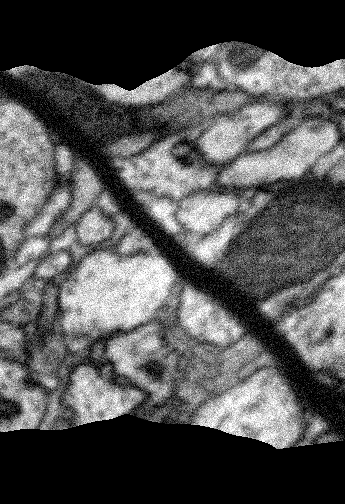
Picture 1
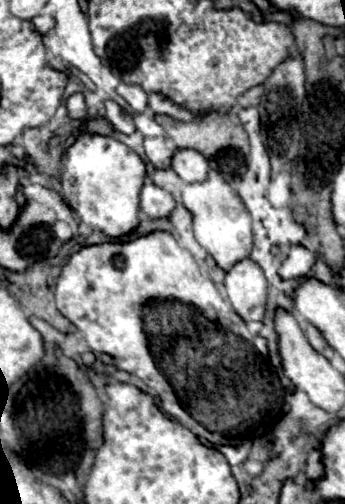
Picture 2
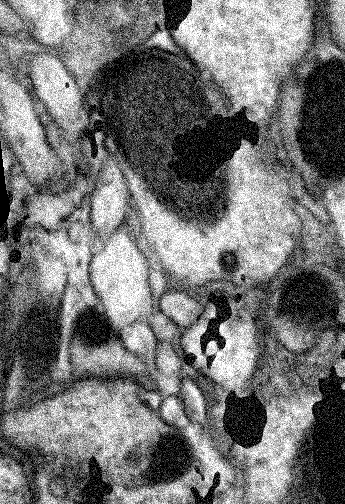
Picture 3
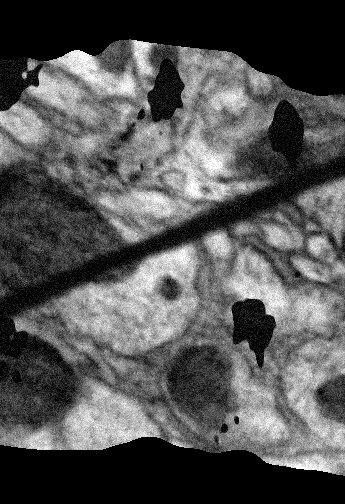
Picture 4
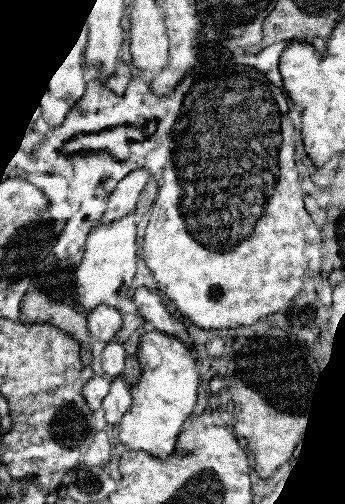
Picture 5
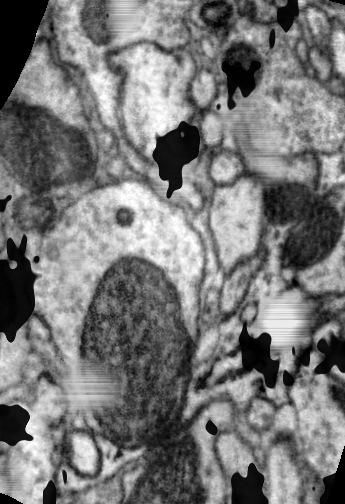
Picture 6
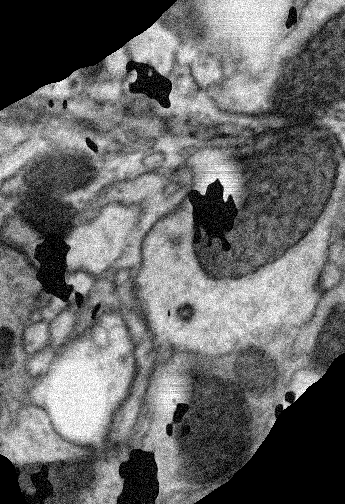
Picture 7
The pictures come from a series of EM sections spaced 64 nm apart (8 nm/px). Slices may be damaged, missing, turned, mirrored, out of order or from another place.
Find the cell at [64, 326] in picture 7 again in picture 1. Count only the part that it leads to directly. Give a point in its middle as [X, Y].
[91, 228]

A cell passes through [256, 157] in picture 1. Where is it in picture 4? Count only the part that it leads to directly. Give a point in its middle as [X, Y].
[13, 116]

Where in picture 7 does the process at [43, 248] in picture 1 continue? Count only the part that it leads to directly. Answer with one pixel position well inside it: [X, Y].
[34, 338]

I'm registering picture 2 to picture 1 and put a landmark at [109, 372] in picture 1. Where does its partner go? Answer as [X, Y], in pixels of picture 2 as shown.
[32, 201]

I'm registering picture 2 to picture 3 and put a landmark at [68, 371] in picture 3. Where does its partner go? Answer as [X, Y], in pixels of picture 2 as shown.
[246, 112]

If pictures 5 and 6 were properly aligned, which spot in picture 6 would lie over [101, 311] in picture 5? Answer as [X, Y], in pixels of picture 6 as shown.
[232, 181]

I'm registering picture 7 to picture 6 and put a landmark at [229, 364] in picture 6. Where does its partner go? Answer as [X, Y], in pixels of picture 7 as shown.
[200, 130]

